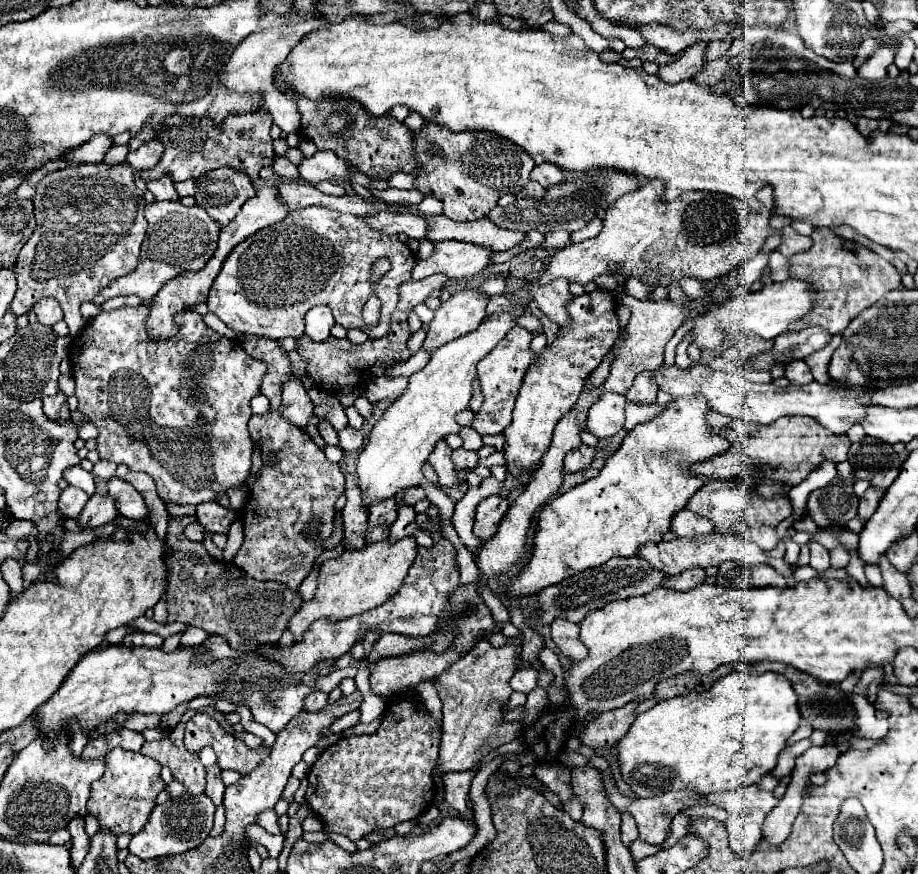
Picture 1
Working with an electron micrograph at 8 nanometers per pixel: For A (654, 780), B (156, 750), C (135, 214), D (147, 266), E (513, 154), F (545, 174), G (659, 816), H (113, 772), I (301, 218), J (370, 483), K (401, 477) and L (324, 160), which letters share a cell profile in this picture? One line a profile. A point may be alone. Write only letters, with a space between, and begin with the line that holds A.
A
B
C
D
E
F
G
H
I
J K
L

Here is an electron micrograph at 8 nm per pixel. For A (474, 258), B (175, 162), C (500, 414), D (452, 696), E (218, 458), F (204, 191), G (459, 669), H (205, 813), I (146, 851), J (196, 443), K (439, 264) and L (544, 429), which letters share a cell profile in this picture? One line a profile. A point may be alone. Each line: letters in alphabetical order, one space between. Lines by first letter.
A K
B
C
D G
E J
F
H I
L

